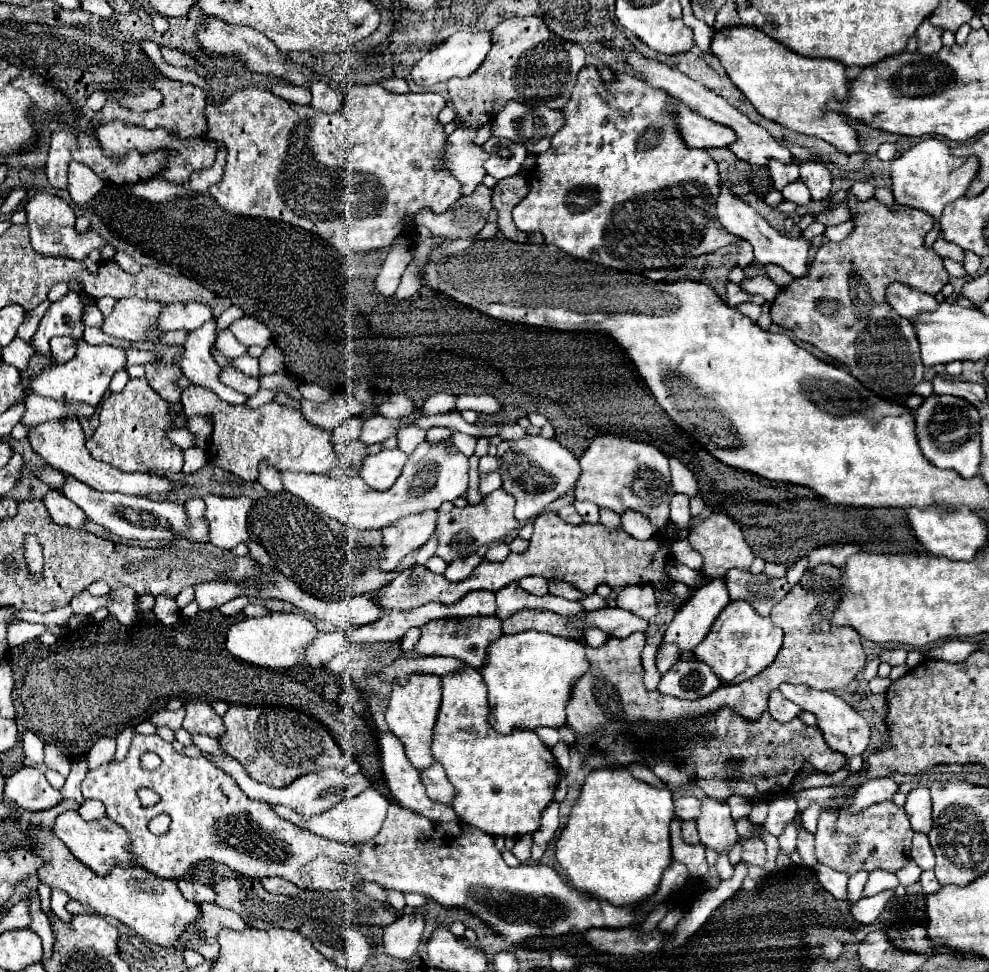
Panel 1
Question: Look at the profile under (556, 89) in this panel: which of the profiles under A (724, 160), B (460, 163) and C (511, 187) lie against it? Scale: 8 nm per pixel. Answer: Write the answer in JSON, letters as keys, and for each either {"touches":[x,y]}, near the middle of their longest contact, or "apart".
{"A":"apart","B":{"touches":[466,127]},"C":"apart"}

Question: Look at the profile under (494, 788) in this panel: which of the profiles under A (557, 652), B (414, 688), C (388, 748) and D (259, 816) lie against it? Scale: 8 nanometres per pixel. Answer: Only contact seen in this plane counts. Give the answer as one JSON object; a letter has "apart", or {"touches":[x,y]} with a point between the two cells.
{"A":{"touches":[489,710]},"B":{"touches":[435,720]},"C":{"touches":[454,810]},"D":{"touches":[475,827]}}

